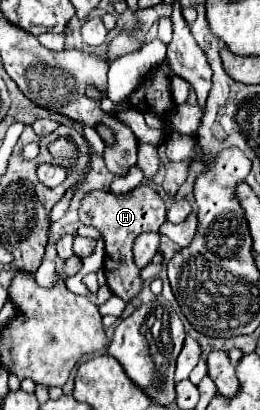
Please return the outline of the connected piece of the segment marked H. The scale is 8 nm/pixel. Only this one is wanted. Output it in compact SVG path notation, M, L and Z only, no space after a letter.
M137 186L127 194L113 194L113 192L89 192L79 208L79 220L85 226L93 226L101 232L105 240L105 262L103 270L107 276L107 284L115 296L129 302L141 292L141 276L139 268L133 262L133 242L143 232L159 232L165 218L165 204L161 196L151 186Z

